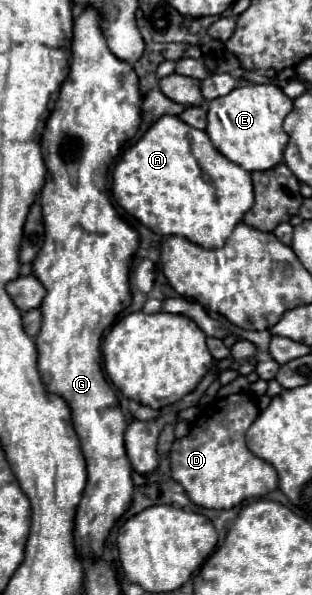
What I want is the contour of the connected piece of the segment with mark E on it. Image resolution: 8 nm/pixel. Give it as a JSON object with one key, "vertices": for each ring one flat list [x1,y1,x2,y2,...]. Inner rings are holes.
{"vertices":[[273,84,237,86,227,96,209,102,205,132,225,158,239,164,247,172,269,170,283,162,283,150,289,142,289,136,283,130,283,120,289,114,289,108,293,108,293,100,289,100]]}

